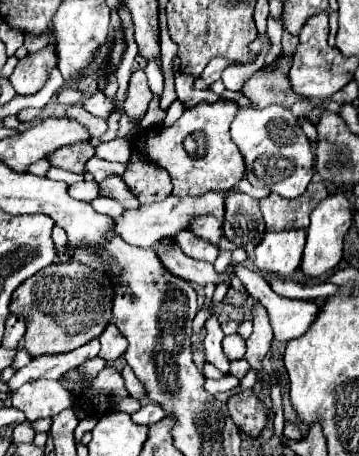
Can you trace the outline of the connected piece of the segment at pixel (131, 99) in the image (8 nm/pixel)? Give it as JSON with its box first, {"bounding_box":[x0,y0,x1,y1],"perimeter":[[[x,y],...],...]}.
{"bounding_box":[123,69,153,119],"perimeter":[[[141,69],[133,71],[129,81],[129,89],[127,89],[127,99],[123,103],[123,111],[133,119],[143,117],[151,97],[153,97],[153,93],[147,85],[145,73]]]}

